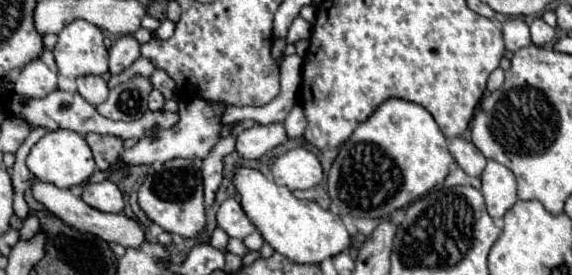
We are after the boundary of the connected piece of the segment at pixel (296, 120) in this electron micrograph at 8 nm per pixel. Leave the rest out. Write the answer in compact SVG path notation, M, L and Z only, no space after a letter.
M297 102L297 104L293 106L293 110L289 112L289 116L285 118L285 128L287 128L289 138L299 138L299 136L303 136L305 126L307 126L307 118L305 118L305 112L303 112L301 102Z

